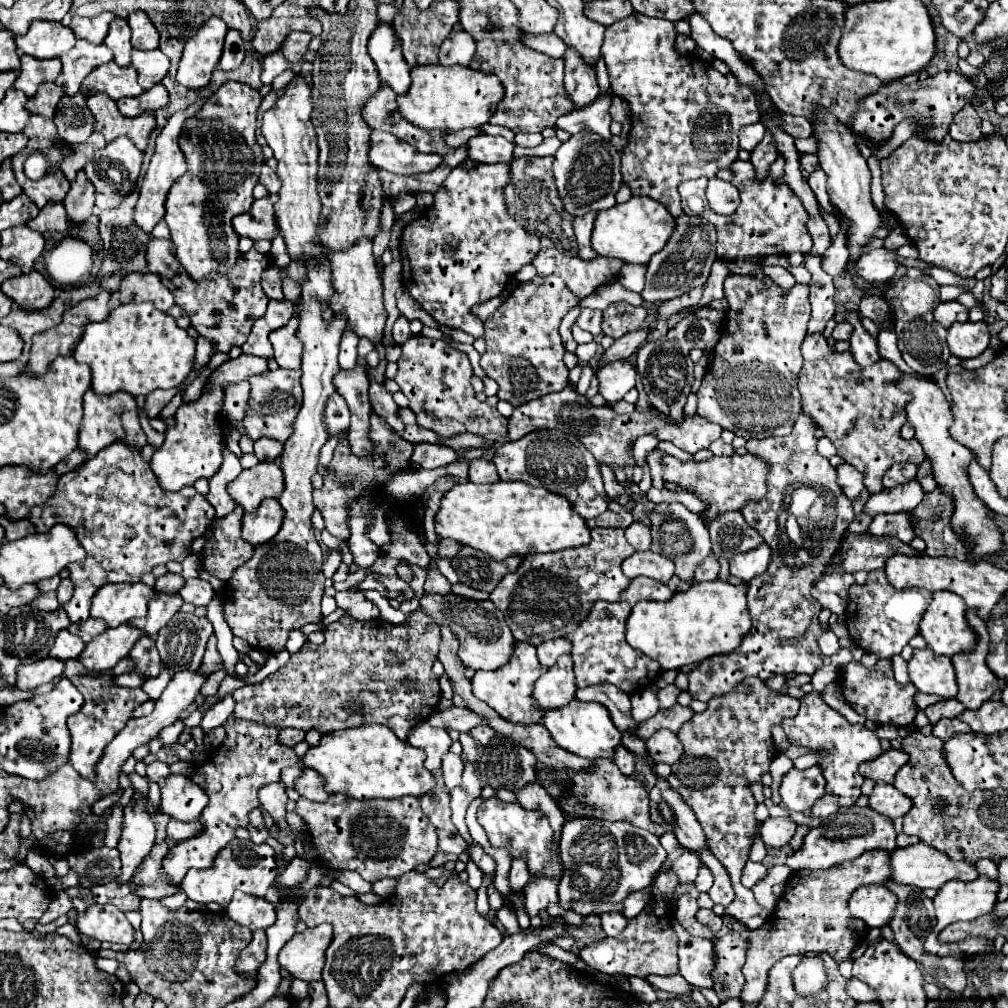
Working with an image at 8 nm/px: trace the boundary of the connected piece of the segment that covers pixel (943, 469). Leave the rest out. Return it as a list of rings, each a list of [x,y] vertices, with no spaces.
[[[902,374],[902,380],[898,382],[900,390],[912,392],[912,402],[908,402],[906,406],[906,414],[908,414],[908,422],[914,426],[916,430],[916,440],[922,444],[926,456],[932,460],[932,468],[934,468],[934,478],[940,484],[942,492],[954,496],[954,516],[952,516],[952,526],[956,530],[964,528],[966,534],[966,542],[972,546],[970,552],[970,560],[982,560],[984,556],[996,554],[998,550],[1002,550],[1002,534],[998,530],[998,526],[992,520],[992,512],[990,508],[976,496],[970,478],[968,478],[968,464],[972,460],[972,452],[968,448],[964,448],[962,444],[958,444],[956,440],[952,440],[952,436],[948,434],[948,428],[954,420],[952,412],[950,412],[950,404],[944,396],[944,392],[936,386],[936,382],[924,378],[924,376],[906,376]]]

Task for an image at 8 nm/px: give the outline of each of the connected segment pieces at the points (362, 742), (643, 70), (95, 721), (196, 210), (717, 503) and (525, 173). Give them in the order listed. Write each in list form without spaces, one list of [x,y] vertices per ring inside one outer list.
[[[364,724],[346,732],[330,732],[322,736],[316,748],[310,748],[304,756],[304,766],[318,770],[326,778],[326,792],[340,792],[348,798],[400,798],[400,796],[424,796],[436,786],[436,778],[424,768],[426,754],[420,748],[398,740],[390,728],[380,724]]]
[[[630,14],[626,20],[618,20],[606,28],[602,56],[610,74],[612,94],[626,98],[633,119],[628,146],[622,150],[622,176],[632,188],[632,194],[650,196],[666,206],[672,216],[682,214],[678,184],[688,178],[716,176],[718,170],[728,168],[738,158],[738,130],[746,124],[760,120],[760,112],[750,88],[742,88],[734,76],[722,76],[708,62],[694,54],[678,54],[674,48],[676,28],[668,20],[650,20],[648,16]]]
[[[74,658],[66,660],[64,676],[70,682],[74,682],[74,686],[84,694],[84,700],[86,700],[84,706],[80,708],[80,712],[70,716],[70,720],[68,720],[68,728],[72,734],[70,762],[80,776],[94,780],[94,766],[102,758],[104,748],[108,746],[108,742],[114,740],[114,736],[132,718],[134,708],[138,708],[142,702],[148,700],[148,694],[142,688],[122,688],[122,686],[114,684],[112,672],[102,672],[100,676],[88,676],[88,674],[84,674],[82,664],[78,664],[78,660],[74,660]]]
[[[228,80],[186,120],[186,128],[180,136],[188,170],[176,180],[168,194],[164,220],[176,246],[174,254],[194,280],[204,278],[212,270],[228,272],[240,256],[232,218],[250,210],[254,202],[252,190],[258,184],[264,162],[262,148],[254,138],[260,102],[262,96],[256,88]]]
[[[732,454],[732,456],[712,456],[710,460],[704,462],[680,462],[672,456],[664,456],[662,458],[662,478],[676,482],[684,488],[694,488],[700,494],[700,500],[706,502],[706,510],[702,512],[702,516],[708,520],[712,516],[716,516],[718,512],[728,512],[728,510],[738,510],[742,508],[748,500],[760,500],[766,494],[766,472],[768,472],[768,464],[762,462],[760,458],[752,456],[752,454]]]
[[[552,156],[546,158],[518,158],[512,160],[512,180],[504,190],[506,204],[510,214],[516,214],[516,222],[526,228],[528,232],[534,232],[540,238],[540,252],[534,258],[532,266],[536,268],[538,274],[550,276],[556,274],[560,276],[570,292],[578,296],[578,300],[584,300],[590,296],[598,286],[612,282],[620,268],[624,266],[622,260],[616,258],[596,258],[590,262],[584,262],[576,256],[576,236],[572,230],[572,216],[566,214],[564,204],[558,196],[558,190],[554,186],[554,176],[552,176]]]

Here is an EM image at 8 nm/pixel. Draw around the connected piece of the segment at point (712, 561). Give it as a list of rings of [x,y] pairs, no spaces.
[[[708,556],[706,560],[702,560],[702,564],[698,564],[698,568],[694,570],[694,582],[704,582],[704,580],[714,580],[718,578],[720,572],[720,564],[714,556]]]

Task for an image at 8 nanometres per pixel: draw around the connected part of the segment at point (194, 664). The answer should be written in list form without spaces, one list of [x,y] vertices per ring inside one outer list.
[[[178,612],[156,636],[156,648],[162,662],[170,668],[170,674],[182,670],[194,672],[202,662],[206,642],[212,632],[208,618]]]

